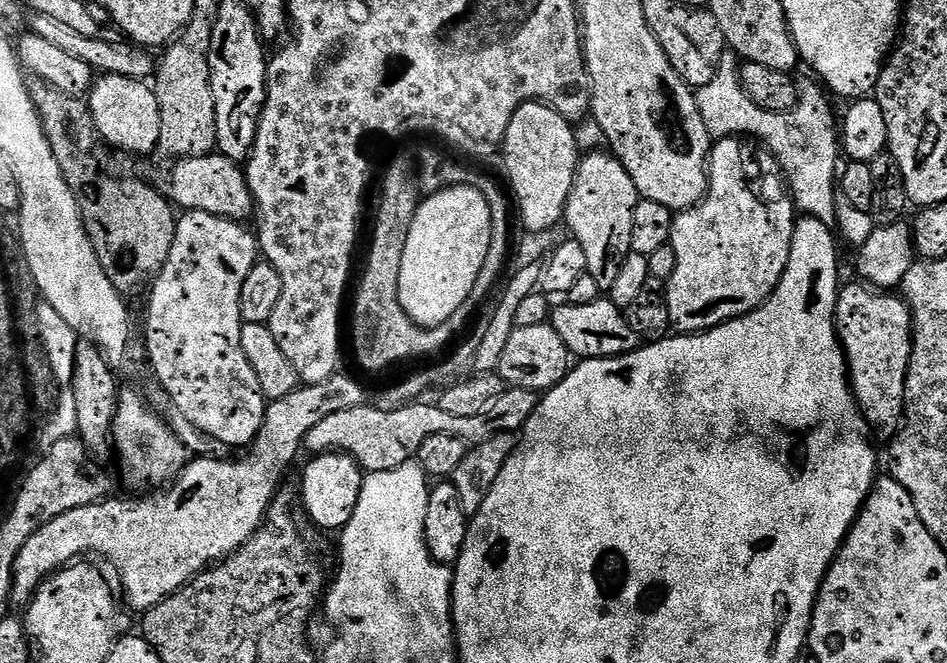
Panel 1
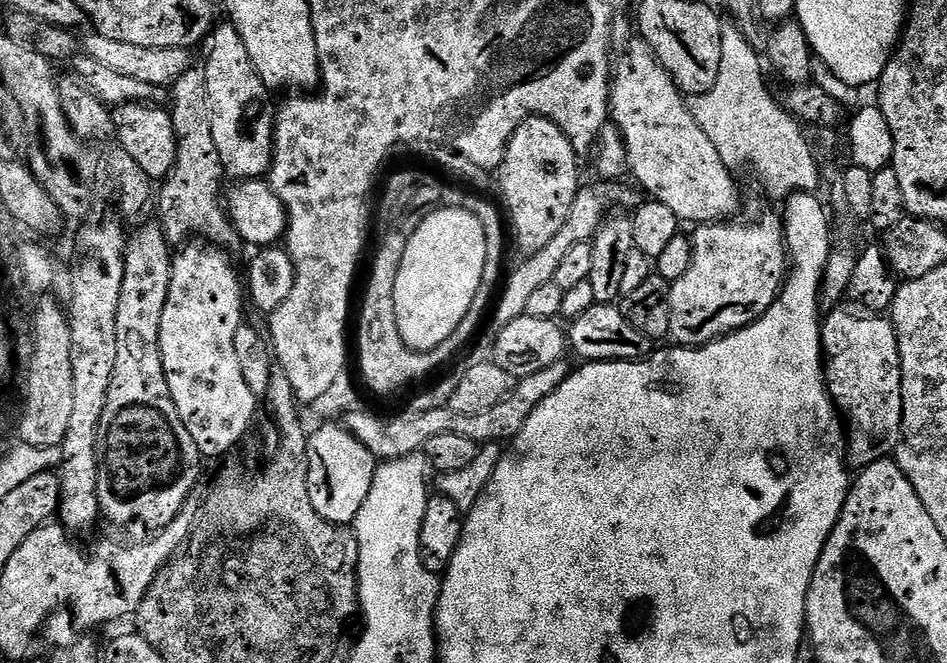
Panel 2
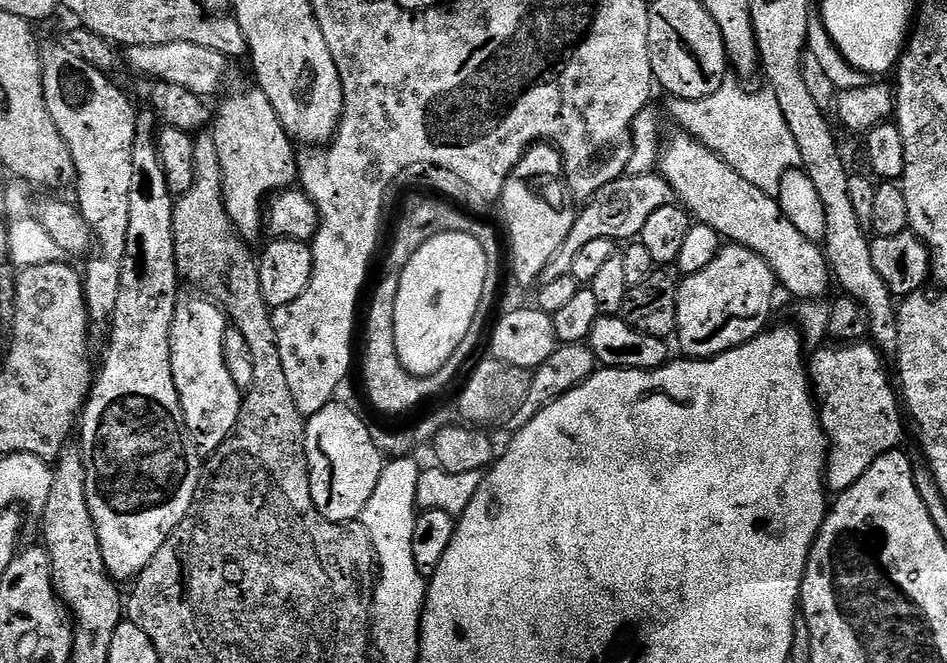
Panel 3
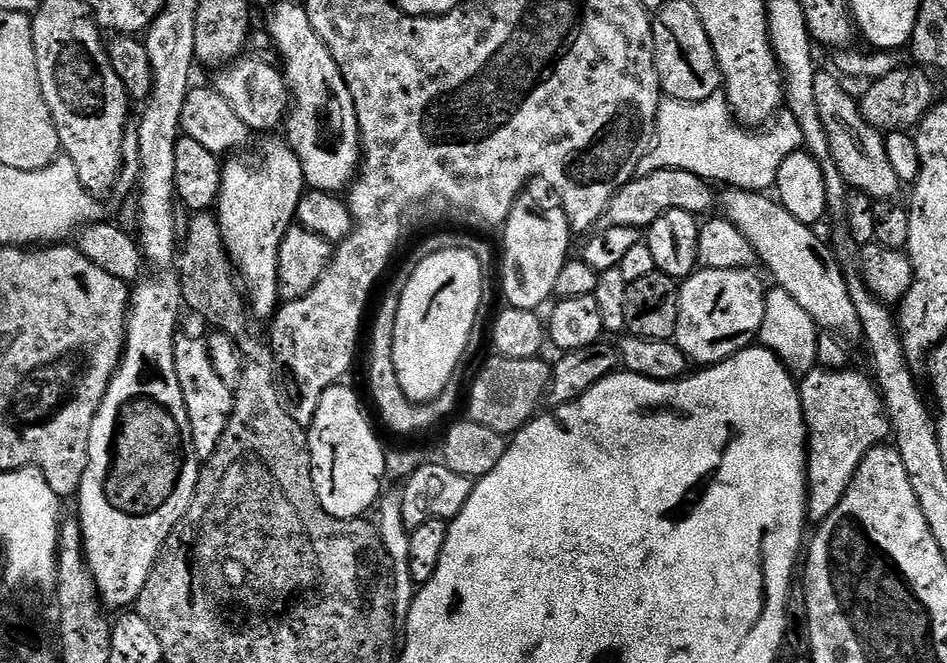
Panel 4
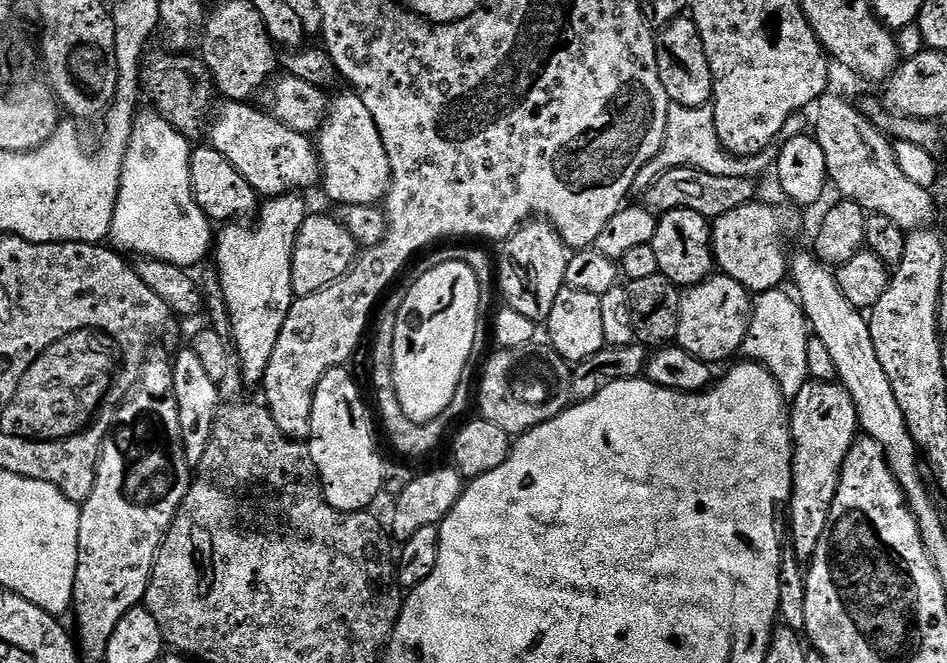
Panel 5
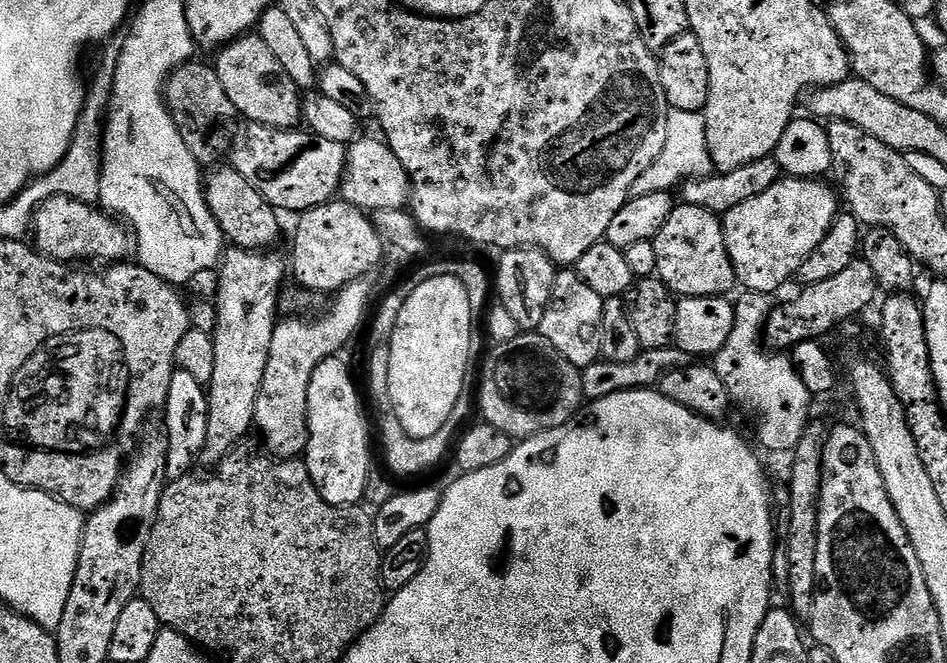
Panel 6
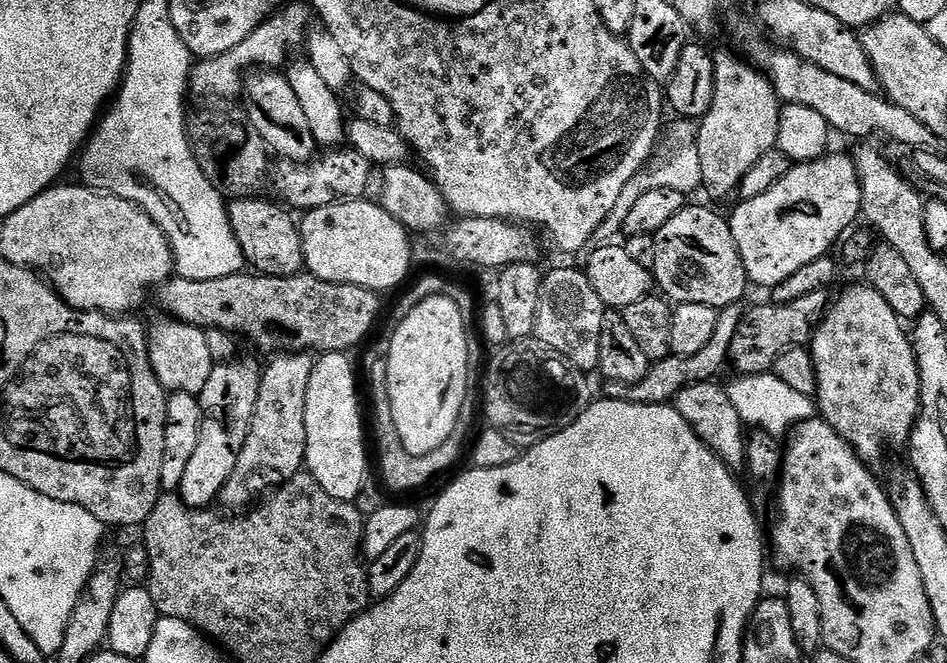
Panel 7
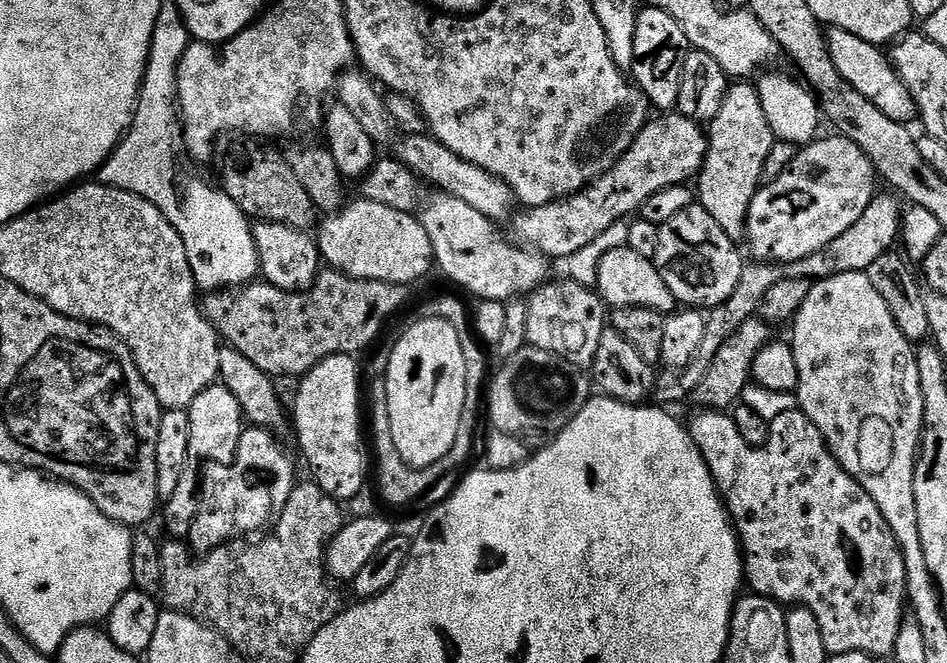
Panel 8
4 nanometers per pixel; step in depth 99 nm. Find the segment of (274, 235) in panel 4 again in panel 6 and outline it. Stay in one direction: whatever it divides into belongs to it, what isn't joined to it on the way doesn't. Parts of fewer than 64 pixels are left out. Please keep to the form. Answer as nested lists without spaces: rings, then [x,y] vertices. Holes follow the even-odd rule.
[[[235,246],[225,251],[219,265],[220,289],[214,295],[218,326],[211,337],[214,342],[214,378],[206,385],[208,425],[203,463],[215,466],[226,459],[234,446],[254,428],[254,406],[270,358],[270,338],[278,323],[280,294],[285,287],[286,260],[276,250],[251,252]]]

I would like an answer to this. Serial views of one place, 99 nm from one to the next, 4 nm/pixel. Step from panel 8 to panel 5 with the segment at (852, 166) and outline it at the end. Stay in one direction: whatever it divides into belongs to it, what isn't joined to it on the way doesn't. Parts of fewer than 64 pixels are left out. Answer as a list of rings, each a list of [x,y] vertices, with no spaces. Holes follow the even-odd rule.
[[[753,202],[713,219],[712,253],[719,271],[734,278],[749,293],[759,294],[779,288],[790,272],[790,252],[784,249],[784,236],[800,228],[793,209],[775,208],[772,204]]]

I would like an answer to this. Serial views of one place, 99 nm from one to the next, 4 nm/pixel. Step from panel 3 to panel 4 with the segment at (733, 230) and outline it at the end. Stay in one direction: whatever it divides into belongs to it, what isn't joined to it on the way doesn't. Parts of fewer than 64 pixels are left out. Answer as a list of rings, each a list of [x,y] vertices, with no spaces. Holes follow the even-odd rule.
[[[729,187],[722,196],[723,215],[752,243],[755,259],[768,267],[775,287],[786,290],[810,318],[814,318],[817,329],[833,333],[841,338],[859,337],[860,319],[858,310],[850,298],[845,269],[840,269],[828,244],[810,224],[798,222],[790,210],[780,205],[779,199],[761,192],[748,192],[742,188]]]

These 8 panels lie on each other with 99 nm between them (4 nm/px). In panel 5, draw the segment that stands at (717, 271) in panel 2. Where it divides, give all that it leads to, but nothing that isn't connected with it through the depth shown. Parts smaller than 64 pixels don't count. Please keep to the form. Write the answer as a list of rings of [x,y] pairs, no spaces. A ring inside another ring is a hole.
[[[713,274],[701,284],[694,284],[683,289],[680,297],[680,313],[678,314],[678,334],[675,343],[685,348],[707,364],[719,365],[719,360],[731,361],[735,352],[739,353],[744,347],[744,340],[748,337],[748,327],[752,317],[753,297],[747,288],[743,288],[734,278],[723,274]]]

